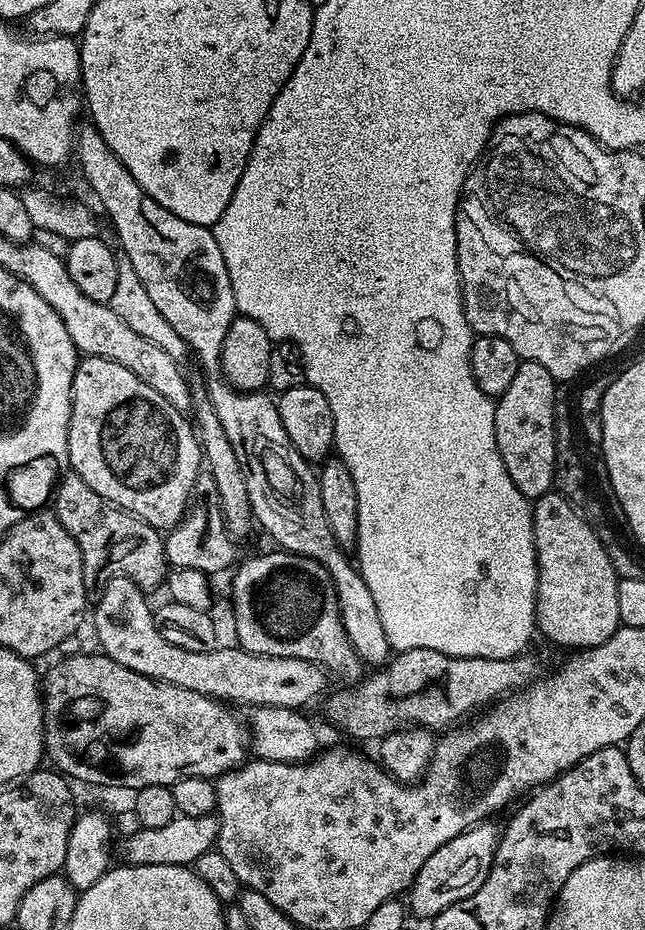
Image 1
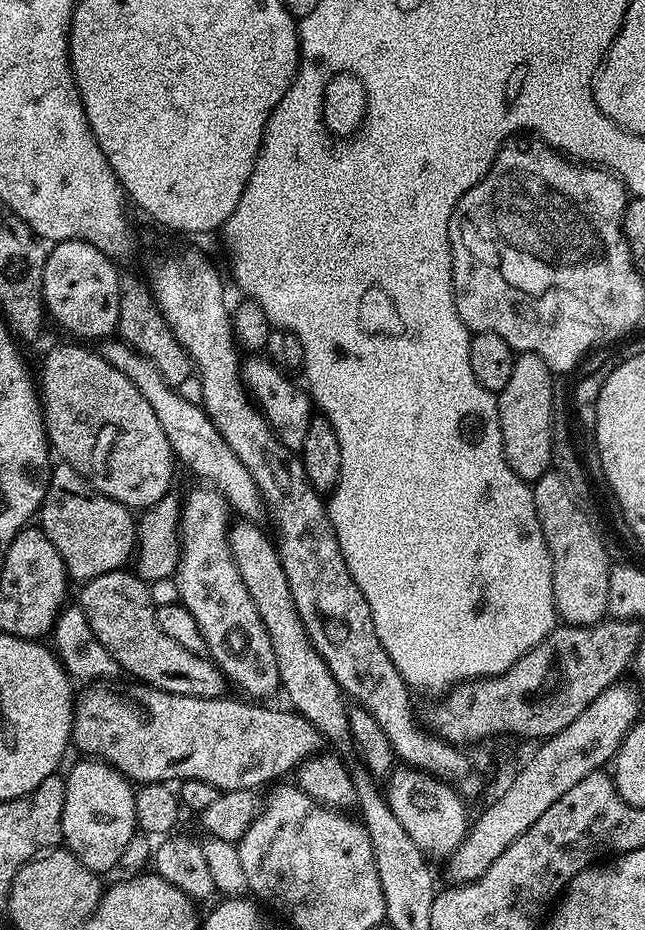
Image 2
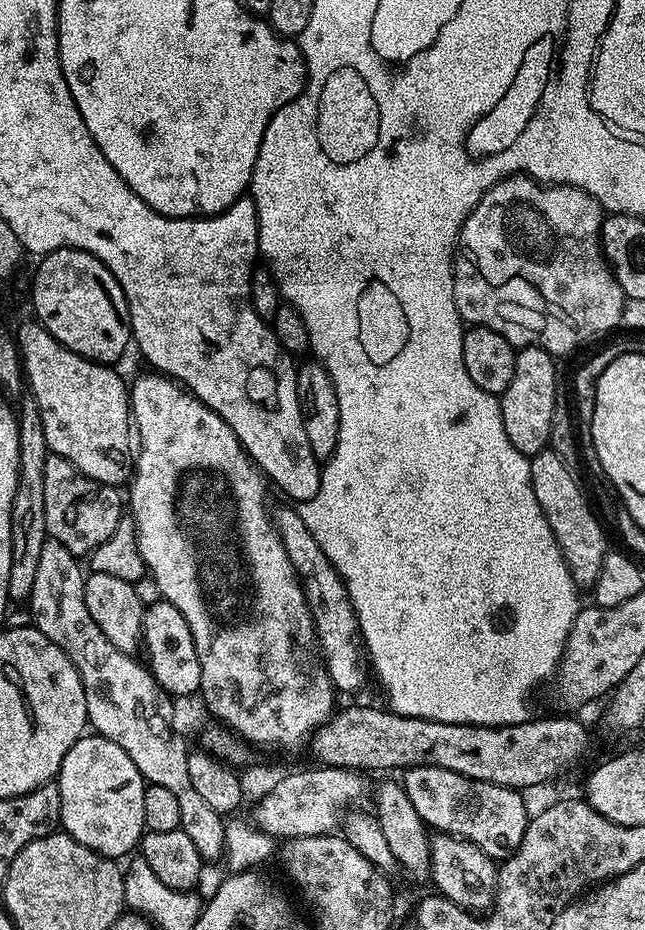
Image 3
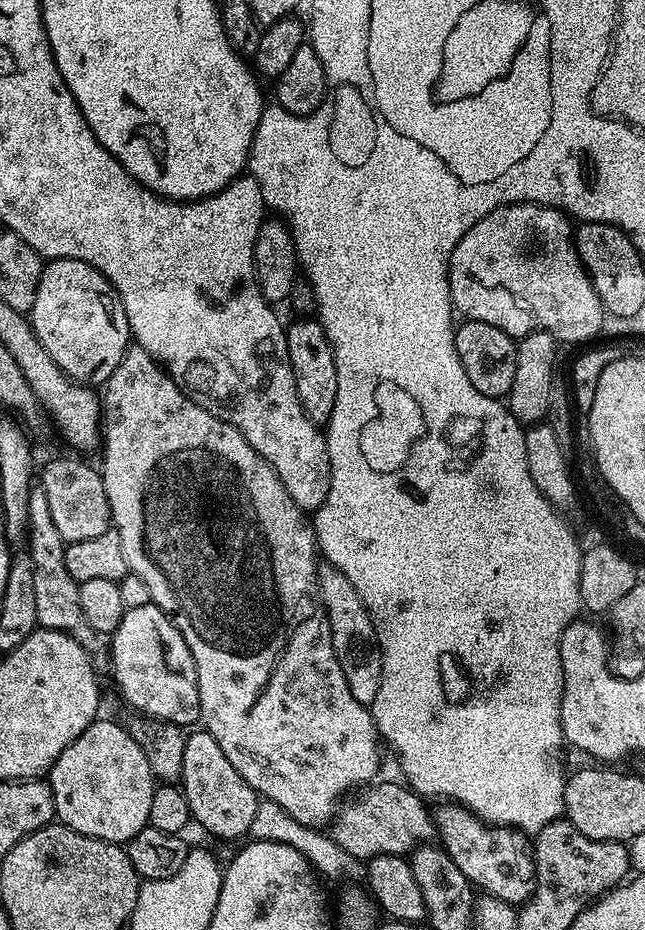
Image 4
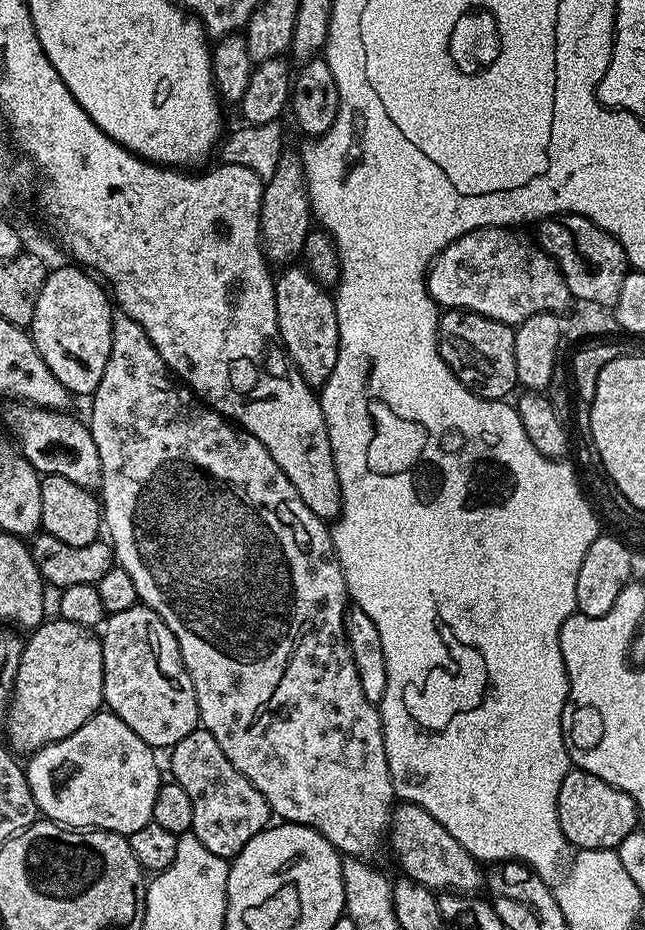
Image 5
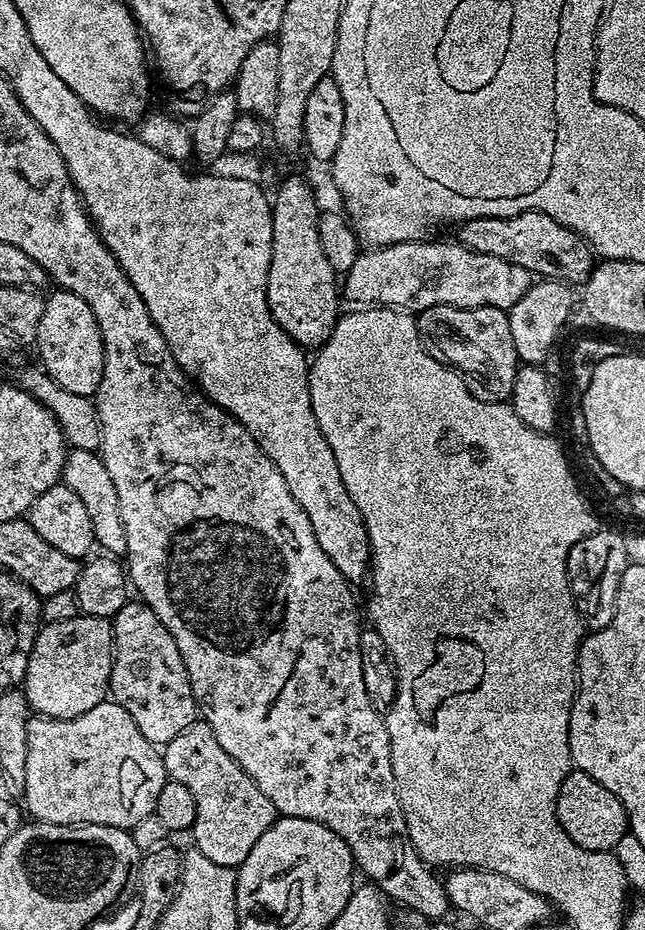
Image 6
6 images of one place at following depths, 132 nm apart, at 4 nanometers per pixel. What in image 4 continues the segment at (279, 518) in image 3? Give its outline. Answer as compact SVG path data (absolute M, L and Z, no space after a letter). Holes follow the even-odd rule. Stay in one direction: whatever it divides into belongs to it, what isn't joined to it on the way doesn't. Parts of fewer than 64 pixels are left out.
M324 562L319 565L318 591L330 622L330 638L334 642L334 654L338 658L338 666L342 666L346 686L350 686L350 694L354 694L358 702L371 706L374 698L378 698L378 686L382 686L382 650L374 622L362 598L358 598L358 590L350 586L350 578L332 564Z

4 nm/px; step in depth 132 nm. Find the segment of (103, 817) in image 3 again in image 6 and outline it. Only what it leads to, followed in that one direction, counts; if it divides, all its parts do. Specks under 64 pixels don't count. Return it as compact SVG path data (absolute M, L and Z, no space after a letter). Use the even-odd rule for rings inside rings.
M105 702L94 706L94 710L86 710L86 714L78 714L78 718L70 718L69 720L55 720L49 716L37 716L33 715L32 719L28 721L28 729L26 730L26 786L22 793L23 803L26 805L28 803L28 808L33 812L35 819L37 821L46 824L101 824L102 826L114 826L115 828L127 828L132 829L135 824L142 822L142 818L153 815L156 810L156 803L158 802L158 794L162 790L166 777L164 774L164 757L162 755L161 749L157 745L152 744L146 738L142 738L142 730L138 730L138 726L134 726L134 718L130 718L130 714L126 714L126 710L122 710L122 706L118 706L114 702Z

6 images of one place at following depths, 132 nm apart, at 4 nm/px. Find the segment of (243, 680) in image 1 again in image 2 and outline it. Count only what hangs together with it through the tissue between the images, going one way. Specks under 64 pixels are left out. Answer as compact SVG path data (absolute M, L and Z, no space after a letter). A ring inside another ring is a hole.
M128 570L107 572L98 578L88 581L79 589L79 607L83 608L86 618L90 622L90 630L106 646L106 650L116 659L117 665L124 668L132 676L137 676L141 685L157 688L170 694L182 694L194 698L220 698L225 695L226 681L224 672L207 655L190 654L190 650L182 650L174 638L166 638L156 621L156 608L148 593L148 584L139 576Z

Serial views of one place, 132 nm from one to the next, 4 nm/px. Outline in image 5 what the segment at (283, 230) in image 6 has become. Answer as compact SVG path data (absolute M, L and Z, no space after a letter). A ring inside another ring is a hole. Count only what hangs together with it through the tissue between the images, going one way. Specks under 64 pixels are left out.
M288 266L281 276L275 277L274 302L278 310L280 343L292 360L292 365L313 390L323 388L334 374L334 362L338 362L338 318L333 293L314 282L303 266Z

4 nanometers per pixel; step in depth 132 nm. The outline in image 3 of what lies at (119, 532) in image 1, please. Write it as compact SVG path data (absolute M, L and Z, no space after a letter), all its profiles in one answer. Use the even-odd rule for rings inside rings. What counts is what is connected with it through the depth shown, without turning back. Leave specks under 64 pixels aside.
M51 454L42 470L42 483L46 497L46 530L49 537L62 542L70 554L77 558L87 557L88 553L102 546L114 530L118 530L118 522L122 518L122 492L119 487L86 478L86 474L66 462L66 458Z

